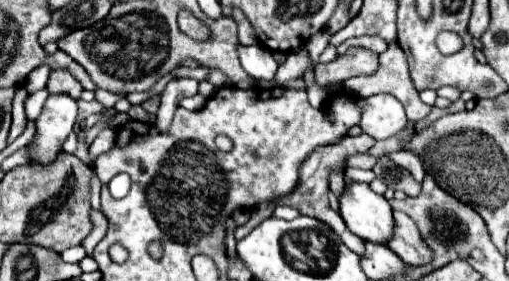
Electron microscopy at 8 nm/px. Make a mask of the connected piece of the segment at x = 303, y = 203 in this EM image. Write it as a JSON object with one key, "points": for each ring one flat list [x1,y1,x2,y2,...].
{"points":[[362,133,362,135,356,135,356,137,342,137,342,141,338,141,338,143,334,143,334,145,316,147,314,153,310,153,310,155,304,159,304,163,300,165,300,179,298,179,296,189,294,189,292,193,280,197,280,199,274,199,274,201,268,201,268,203,262,203,262,205,254,207,254,209,250,211,250,219,248,219,244,225,240,225,240,227,236,229,236,233,234,233,236,241,240,241,242,237,246,237,246,235,248,235,248,233,250,233,260,221,264,221,266,217,270,217,278,205,288,205,288,207,298,209,302,215,308,215,308,217,314,217,314,219,326,223,334,233,338,233,338,237,342,239,342,243,344,243,350,251,362,255,362,253,364,253,364,241,362,241,360,237,356,237,356,235,344,225,342,217,340,217,336,211,330,209,330,205,328,205,328,197,326,197,326,193,328,193,328,177,322,177,322,175,328,175,332,169,340,171,340,169,342,169,340,163,342,163,348,155,366,153,374,143,376,143,376,141,374,141,370,135,364,135,364,133]]}

